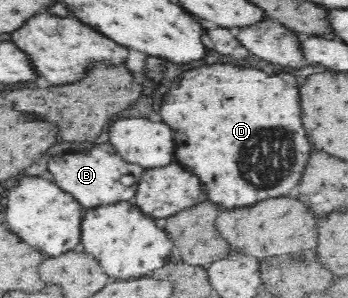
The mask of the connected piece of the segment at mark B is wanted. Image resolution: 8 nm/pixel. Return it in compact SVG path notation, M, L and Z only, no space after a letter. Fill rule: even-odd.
M110 143L98 145L98 147L90 149L90 153L74 153L74 155L62 155L62 157L50 159L48 161L48 171L52 173L54 183L62 191L74 195L74 199L82 207L98 207L98 205L110 205L110 203L116 203L116 201L128 201L136 193L138 177L142 175L142 169L126 163L110 147ZM124 175L132 175L136 179L134 185L122 185L120 179Z

